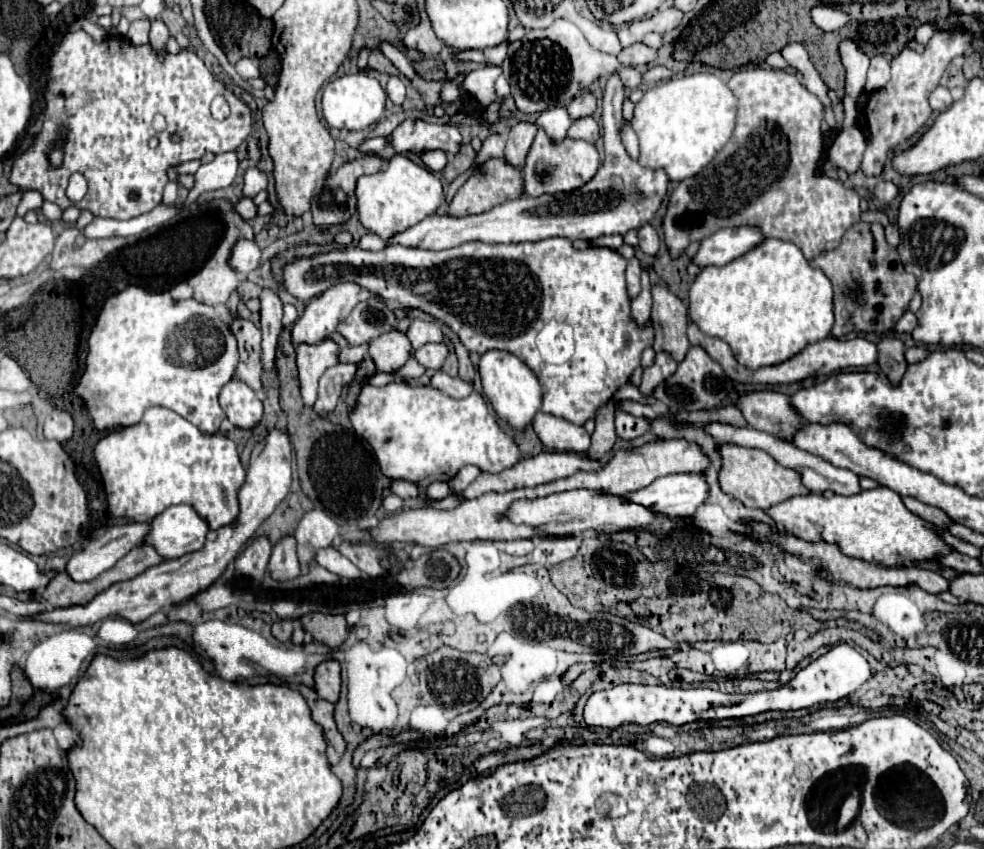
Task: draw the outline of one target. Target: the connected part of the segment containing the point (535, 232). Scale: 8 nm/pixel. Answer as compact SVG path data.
M612 75L604 89L604 103L602 103L602 129L604 129L604 163L600 165L598 173L580 189L570 193L556 193L556 195L542 195L542 197L518 197L506 203L492 207L486 213L468 215L468 217L452 217L452 215L428 215L418 225L400 231L388 239L382 239L376 233L366 233L360 237L358 247L380 251L388 245L404 245L404 247L418 247L418 249L450 249L468 241L482 241L482 243L522 243L522 241L540 241L548 237L566 237L594 241L596 237L604 235L626 235L632 229L650 223L658 213L666 189L668 189L668 175L658 169L646 169L636 159L632 159L620 139L622 131L622 93L624 85L618 75Z

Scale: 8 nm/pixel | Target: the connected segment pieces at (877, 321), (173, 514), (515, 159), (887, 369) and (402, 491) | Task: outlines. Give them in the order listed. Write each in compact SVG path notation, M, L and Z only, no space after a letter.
M858 221L848 229L848 233L842 237L842 243L832 249L824 251L818 257L810 261L812 267L822 269L822 273L830 279L834 287L834 327L832 337L840 339L850 333L886 333L894 327L894 323L902 317L902 313L908 309L908 303L916 291L916 277L904 271L904 265L898 257L898 249L890 247L884 237L884 227L880 223L866 223Z
M174 505L152 519L152 531L146 537L146 543L154 545L164 559L178 559L186 553L194 553L196 549L202 549L208 531L210 531L208 521L204 521L204 517L200 517L196 509L192 509L192 505Z
M516 123L510 133L508 133L508 141L506 141L506 161L514 167L522 167L524 165L524 157L534 141L536 135L536 125L534 123Z
M886 337L878 343L878 365L892 385L898 385L906 373L908 365L904 359L904 349L906 347L898 337Z
M394 481L392 483L392 493L402 497L402 499L410 499L410 497L418 497L418 485L408 483L408 481Z

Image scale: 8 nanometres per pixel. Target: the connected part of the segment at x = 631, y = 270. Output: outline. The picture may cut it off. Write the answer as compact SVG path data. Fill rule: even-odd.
M632 257L628 261L628 267L626 267L626 285L628 285L630 299L638 297L638 293L640 293L640 263L638 263L636 257Z

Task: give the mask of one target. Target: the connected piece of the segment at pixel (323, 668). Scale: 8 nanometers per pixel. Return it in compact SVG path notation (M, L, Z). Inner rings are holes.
M330 659L330 661L322 661L316 669L314 669L314 689L316 693L334 703L338 701L340 695L340 663Z

